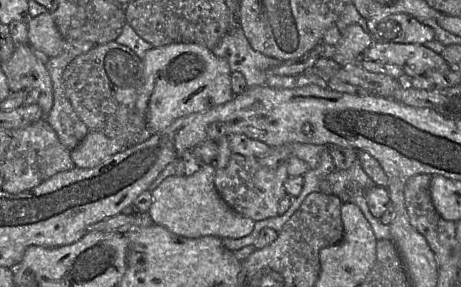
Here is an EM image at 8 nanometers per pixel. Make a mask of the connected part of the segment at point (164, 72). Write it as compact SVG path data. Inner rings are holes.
M174 43L153 47L143 57L144 83L140 88L137 108L146 120L151 135L175 119L194 112L205 111L231 101L231 69L225 59L217 57L205 46Z

